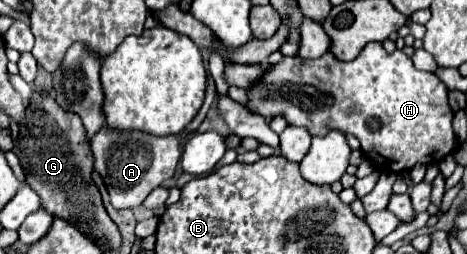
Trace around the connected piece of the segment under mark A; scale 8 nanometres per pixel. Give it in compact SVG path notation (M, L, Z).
M103 126L91 138L93 170L103 178L111 204L115 210L137 208L161 182L173 178L177 162L181 158L181 138L179 136L153 136L137 130L111 130Z

